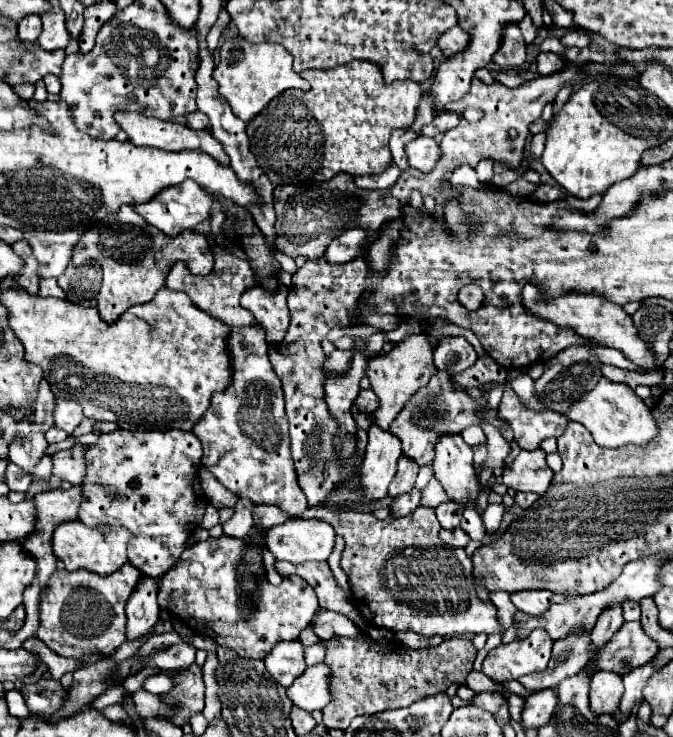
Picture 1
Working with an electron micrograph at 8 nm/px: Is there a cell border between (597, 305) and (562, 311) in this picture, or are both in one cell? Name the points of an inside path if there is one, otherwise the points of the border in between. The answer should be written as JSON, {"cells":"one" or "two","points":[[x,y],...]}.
{"cells":"one","points":[[564,301]]}

